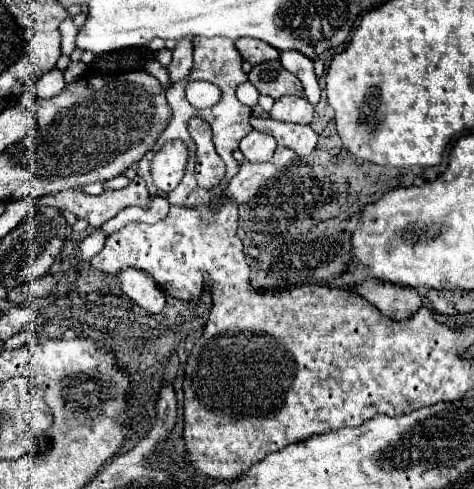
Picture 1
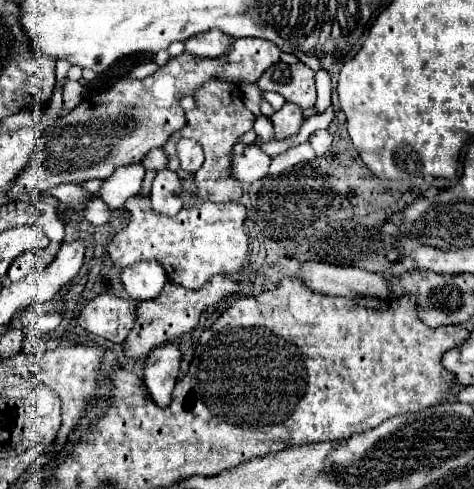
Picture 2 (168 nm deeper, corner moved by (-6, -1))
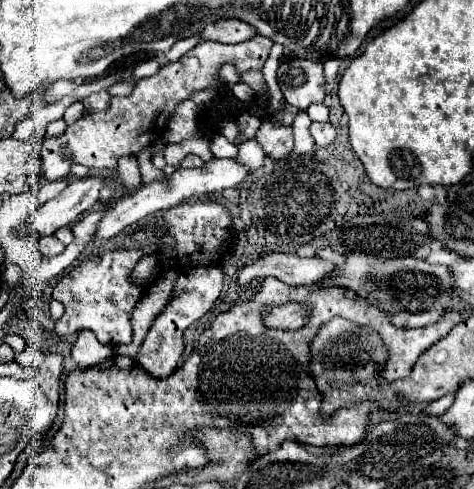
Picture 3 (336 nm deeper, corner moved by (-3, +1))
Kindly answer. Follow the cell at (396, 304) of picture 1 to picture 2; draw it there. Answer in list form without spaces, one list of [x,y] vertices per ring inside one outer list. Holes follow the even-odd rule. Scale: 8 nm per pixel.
[[[306,262],[300,266],[298,278],[302,284],[308,284],[312,292],[328,296],[370,296],[370,298],[388,298],[388,282],[372,272],[360,268],[340,268],[324,262]]]

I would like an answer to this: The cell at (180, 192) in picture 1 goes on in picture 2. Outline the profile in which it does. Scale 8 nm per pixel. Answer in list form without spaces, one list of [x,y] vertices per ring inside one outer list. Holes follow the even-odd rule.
[[[210,80],[196,92],[194,98],[196,98],[196,108],[192,112],[186,112],[186,126],[182,130],[174,132],[164,146],[164,150],[170,156],[168,164],[180,164],[178,156],[174,156],[176,152],[172,152],[172,148],[178,144],[180,138],[192,138],[204,148],[204,154],[206,154],[204,166],[194,176],[198,192],[196,192],[196,196],[188,194],[188,192],[182,192],[182,200],[184,200],[186,206],[194,204],[194,202],[240,200],[242,198],[242,182],[238,182],[230,176],[230,156],[232,156],[232,146],[236,144],[236,140],[240,136],[244,136],[248,130],[252,130],[256,116],[250,110],[246,110],[236,84]]]

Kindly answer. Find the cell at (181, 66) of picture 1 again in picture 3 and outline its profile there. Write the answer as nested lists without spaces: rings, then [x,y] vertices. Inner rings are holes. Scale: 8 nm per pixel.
[[[221,18],[217,22],[211,22],[199,34],[201,40],[213,40],[213,42],[221,42],[221,44],[245,42],[251,36],[253,36],[253,30],[249,30],[249,26],[245,26],[245,22],[237,22],[231,18]]]

